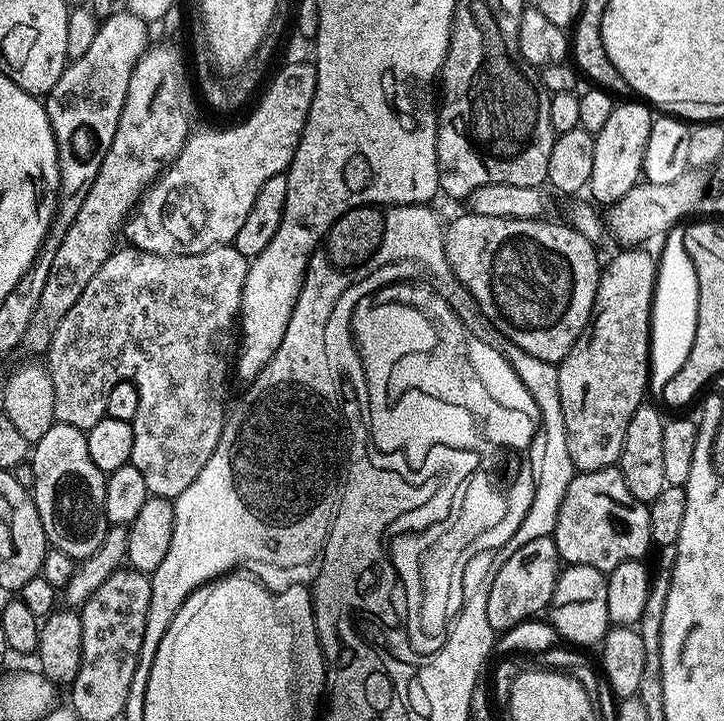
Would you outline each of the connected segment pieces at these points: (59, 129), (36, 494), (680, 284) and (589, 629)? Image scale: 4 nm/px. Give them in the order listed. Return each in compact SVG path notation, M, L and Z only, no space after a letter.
M129 10L114 11L101 23L98 38L94 38L90 50L73 59L46 94L46 111L60 150L62 187L58 192L58 220L60 216L61 225L71 224L78 214L98 174L98 166L102 158L106 158L110 142L114 142L114 130L118 130L118 118L126 100L130 74L150 44L148 28L143 18L136 17Z
M52 423L31 449L30 463L36 483L30 491L49 545L62 550L62 554L70 554L70 558L77 562L94 554L102 545L110 525L104 515L106 476L90 458L85 429Z
M672 225L665 233L665 242L657 263L656 286L652 299L652 321L649 324L649 391L661 395L670 380L689 357L697 329L697 272L685 248L687 229Z
M569 564L559 573L553 598L546 609L546 620L556 628L557 637L561 641L572 646L599 645L603 641L610 627L606 610L607 585L607 575L594 566Z

